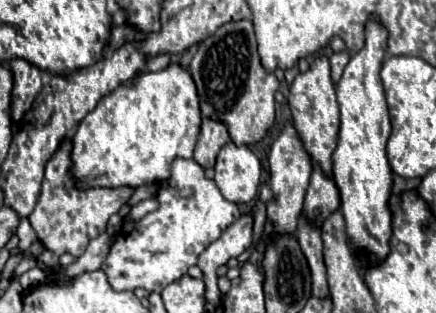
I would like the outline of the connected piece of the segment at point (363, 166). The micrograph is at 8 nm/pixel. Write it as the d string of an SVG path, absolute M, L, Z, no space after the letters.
M370 16L366 22L366 42L360 52L356 52L350 62L346 64L342 78L336 84L336 96L340 106L340 132L338 132L338 146L332 154L332 174L334 182L340 188L340 210L346 220L346 232L354 248L360 250L364 258L368 258L372 264L384 260L388 256L388 242L392 232L392 214L388 210L388 198L392 194L392 168L386 158L386 142L390 138L390 116L388 106L384 98L384 88L380 82L380 66L386 56L386 42L388 42L388 30L378 20L378 16Z

